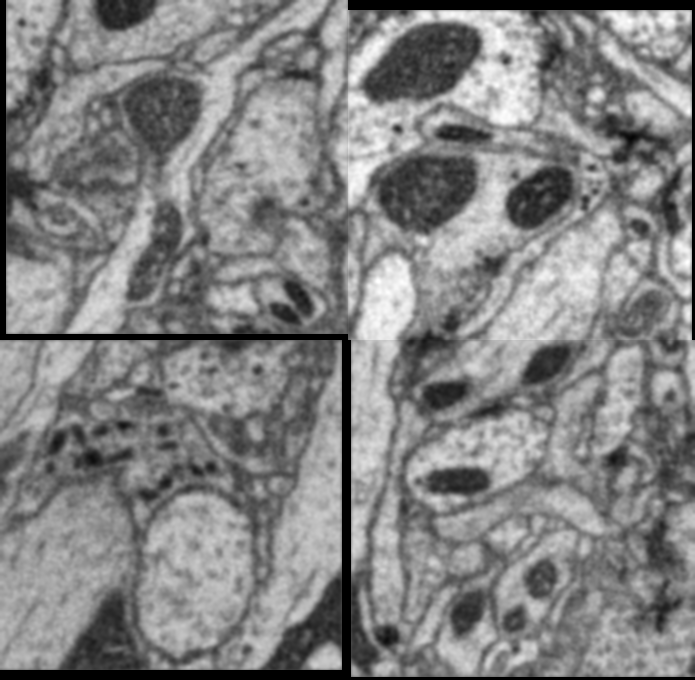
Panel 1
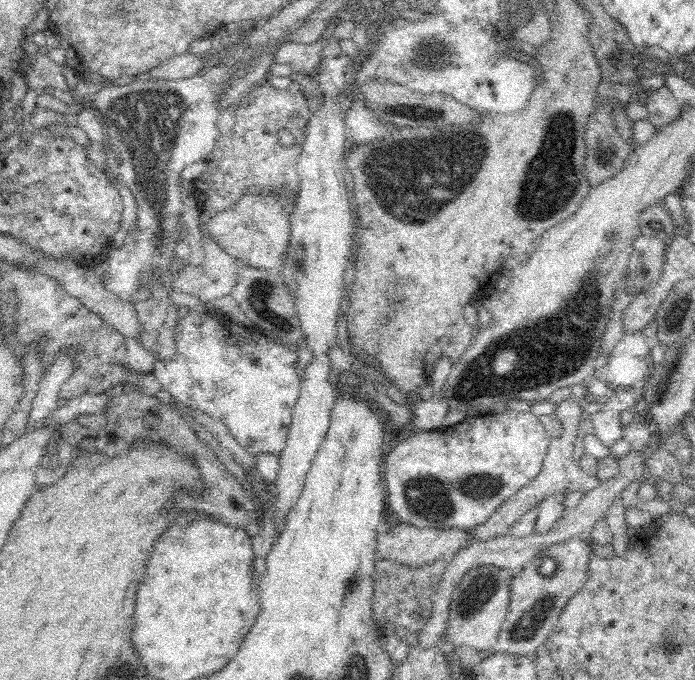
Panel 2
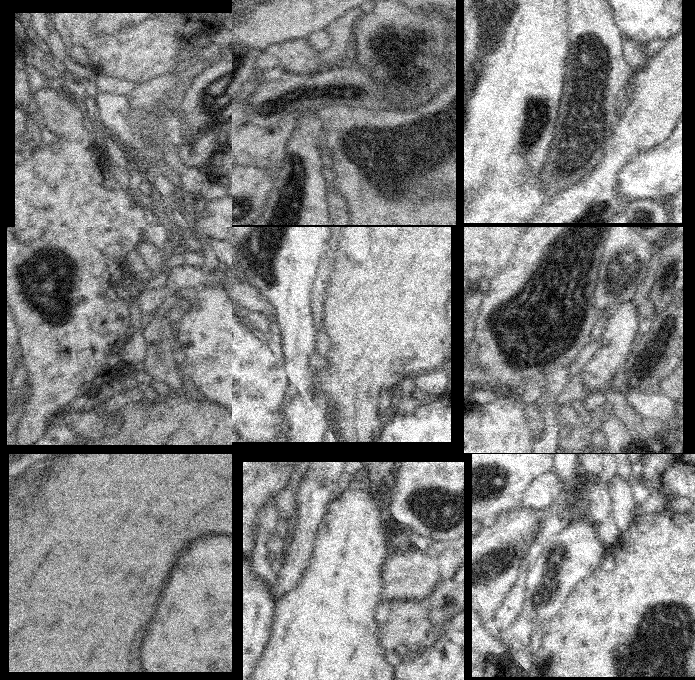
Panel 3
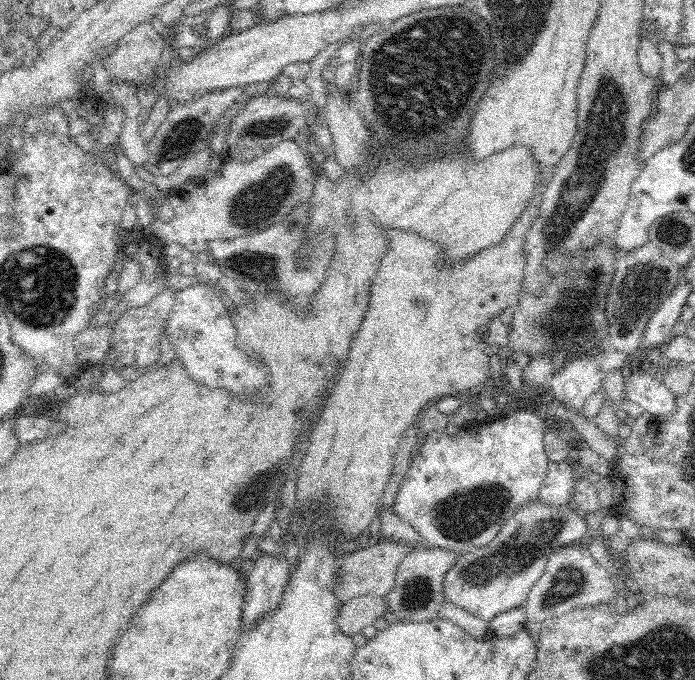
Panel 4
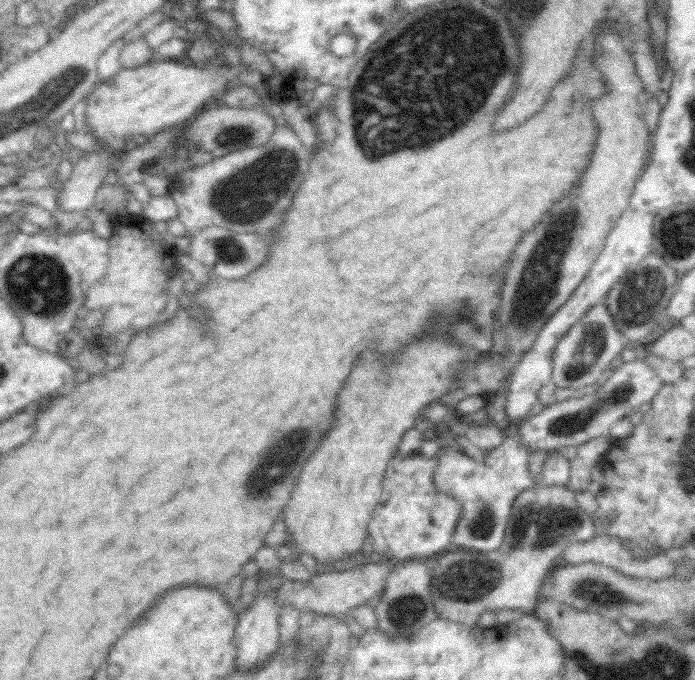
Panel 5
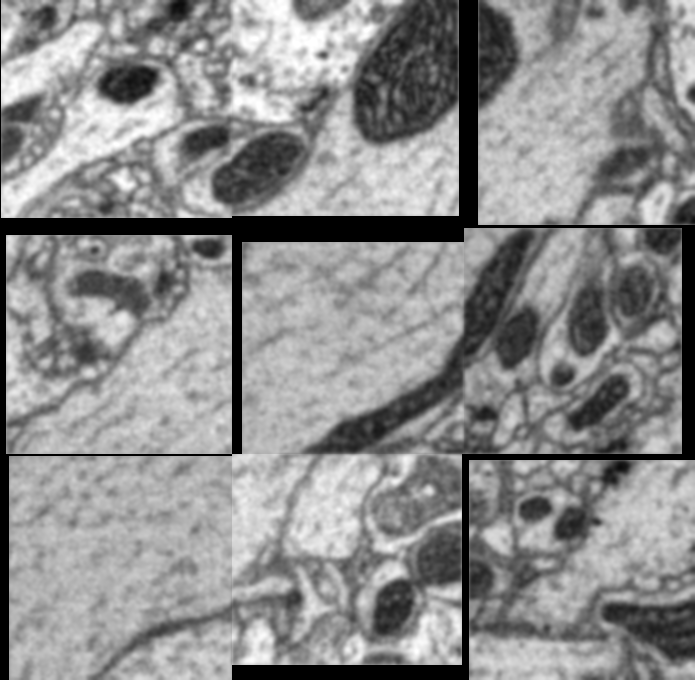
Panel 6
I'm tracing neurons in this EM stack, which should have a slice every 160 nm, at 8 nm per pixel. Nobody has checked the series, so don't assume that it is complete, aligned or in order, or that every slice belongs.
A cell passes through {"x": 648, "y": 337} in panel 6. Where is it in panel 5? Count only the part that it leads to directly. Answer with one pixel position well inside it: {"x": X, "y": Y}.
{"x": 677, "y": 344}

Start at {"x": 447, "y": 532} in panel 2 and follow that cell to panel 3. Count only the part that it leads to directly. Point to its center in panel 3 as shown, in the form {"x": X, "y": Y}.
{"x": 413, "y": 575}

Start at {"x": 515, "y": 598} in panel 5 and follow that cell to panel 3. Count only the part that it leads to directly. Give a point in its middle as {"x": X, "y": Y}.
{"x": 487, "y": 569}

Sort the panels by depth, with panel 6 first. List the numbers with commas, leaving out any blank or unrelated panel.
6, 5, 4, 3, 2, 1

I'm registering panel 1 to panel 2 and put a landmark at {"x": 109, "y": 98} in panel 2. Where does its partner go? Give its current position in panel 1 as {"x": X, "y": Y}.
{"x": 115, "y": 91}

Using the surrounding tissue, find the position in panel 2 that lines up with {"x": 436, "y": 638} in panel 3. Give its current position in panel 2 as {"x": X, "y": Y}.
{"x": 417, "y": 619}

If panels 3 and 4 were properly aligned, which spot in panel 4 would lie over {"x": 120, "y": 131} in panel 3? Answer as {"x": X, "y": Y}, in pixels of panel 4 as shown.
{"x": 114, "y": 129}

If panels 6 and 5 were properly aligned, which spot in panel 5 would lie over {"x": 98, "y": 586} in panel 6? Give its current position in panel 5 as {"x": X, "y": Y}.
{"x": 94, "y": 592}

